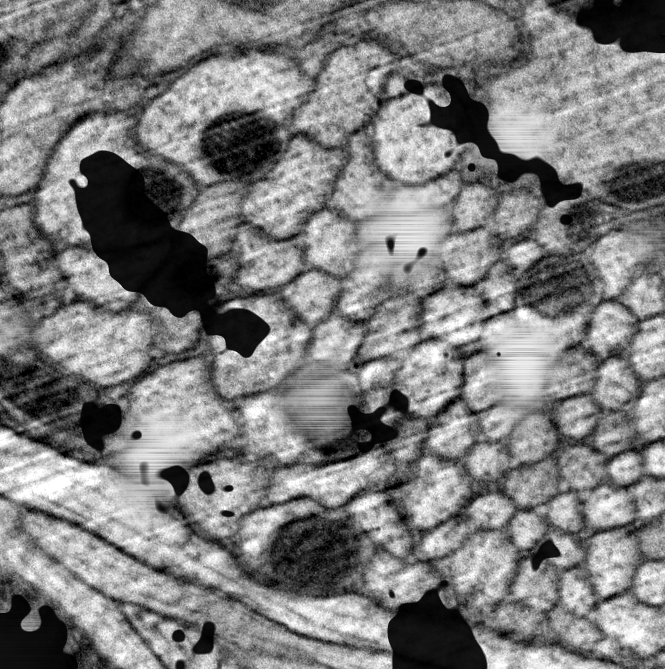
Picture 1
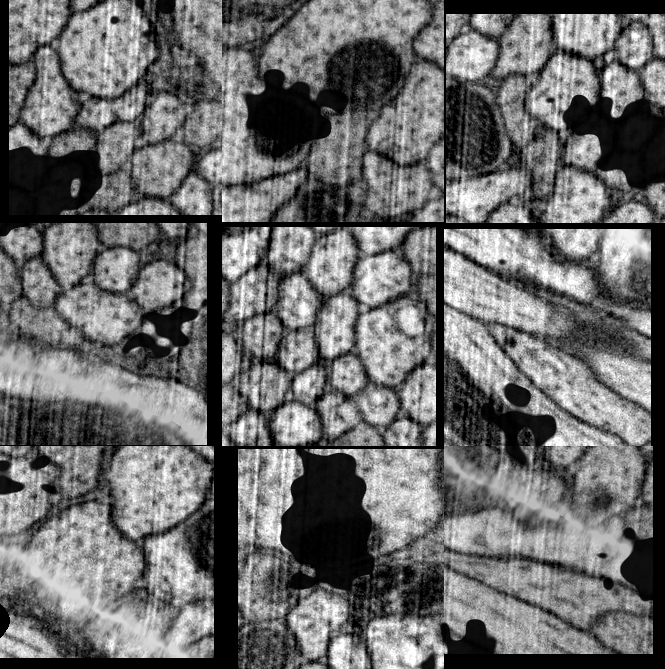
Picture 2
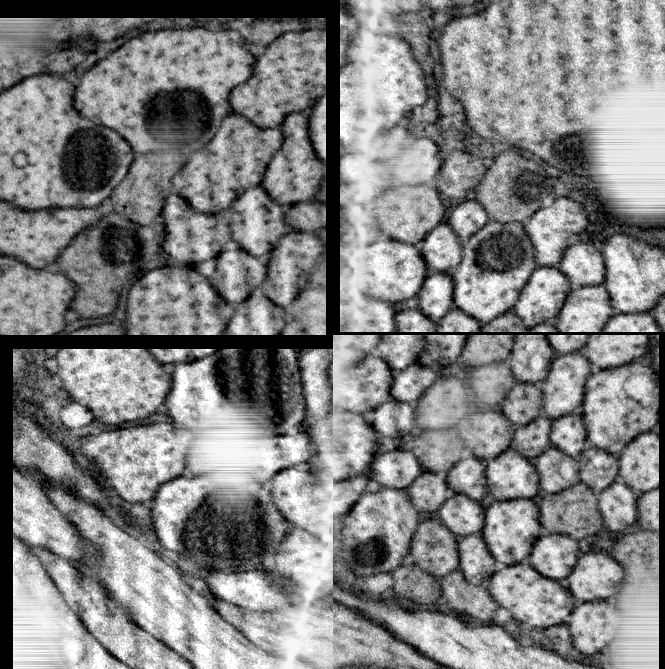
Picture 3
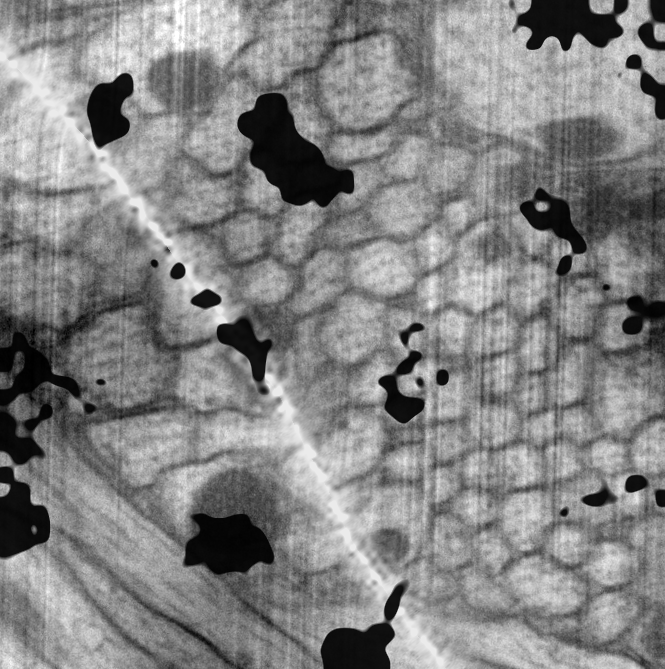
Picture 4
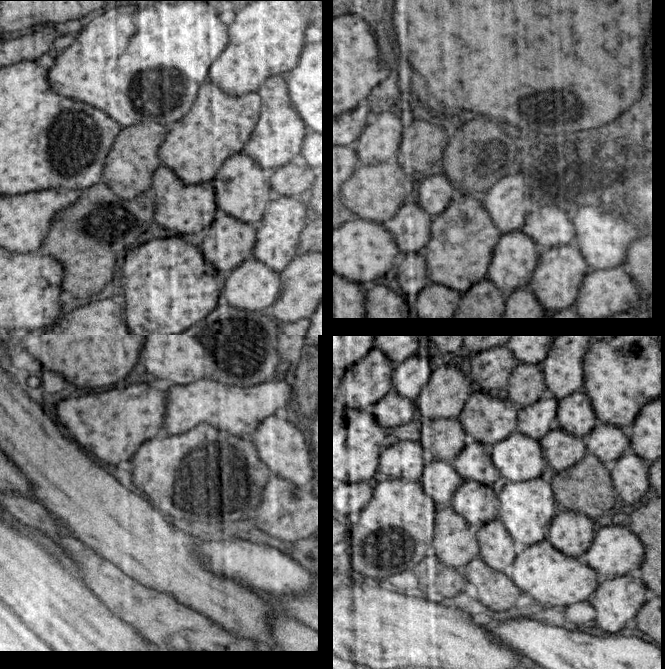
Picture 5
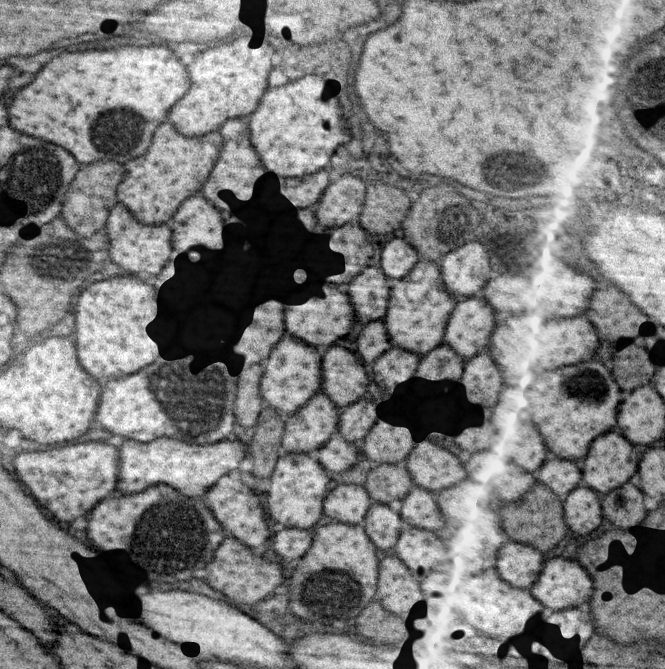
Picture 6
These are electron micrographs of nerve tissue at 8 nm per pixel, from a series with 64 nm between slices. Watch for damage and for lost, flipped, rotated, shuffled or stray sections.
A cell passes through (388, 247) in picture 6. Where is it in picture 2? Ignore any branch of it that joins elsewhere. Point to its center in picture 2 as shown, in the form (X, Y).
(214, 167)

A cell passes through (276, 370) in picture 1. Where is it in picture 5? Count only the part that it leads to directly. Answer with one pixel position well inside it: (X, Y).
(167, 287)

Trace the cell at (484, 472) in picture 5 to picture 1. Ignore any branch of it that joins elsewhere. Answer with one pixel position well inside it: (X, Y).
(565, 513)

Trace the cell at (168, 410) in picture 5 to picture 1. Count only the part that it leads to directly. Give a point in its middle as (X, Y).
(332, 484)

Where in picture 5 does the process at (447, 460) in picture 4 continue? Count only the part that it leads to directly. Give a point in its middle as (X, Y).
(441, 439)

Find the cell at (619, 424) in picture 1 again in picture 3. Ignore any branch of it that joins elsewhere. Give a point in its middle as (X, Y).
(523, 405)

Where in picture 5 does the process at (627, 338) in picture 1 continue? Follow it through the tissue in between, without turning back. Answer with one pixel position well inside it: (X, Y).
(513, 258)

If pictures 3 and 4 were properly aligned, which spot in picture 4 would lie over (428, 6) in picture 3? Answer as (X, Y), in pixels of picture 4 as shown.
(423, 0)

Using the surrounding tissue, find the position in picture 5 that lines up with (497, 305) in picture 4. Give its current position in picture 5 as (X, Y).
(486, 279)

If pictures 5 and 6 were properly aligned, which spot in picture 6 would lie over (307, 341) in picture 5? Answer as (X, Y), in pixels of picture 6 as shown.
(272, 401)

